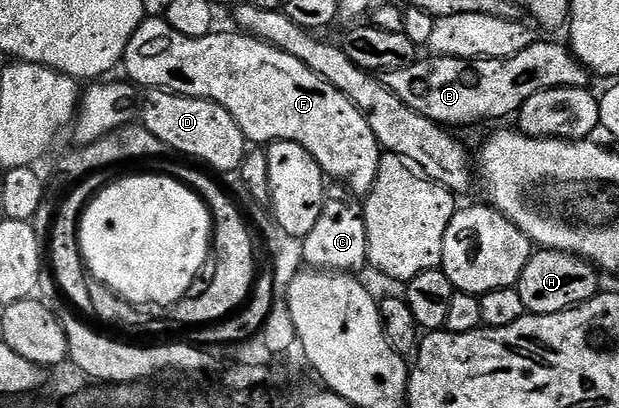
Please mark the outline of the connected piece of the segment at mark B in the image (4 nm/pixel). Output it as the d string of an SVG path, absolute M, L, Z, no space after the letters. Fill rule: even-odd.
M534 40L531 47L519 51L519 55L510 57L439 57L422 56L411 67L403 67L399 71L384 74L383 80L392 93L399 95L411 111L419 111L427 119L439 125L473 125L476 121L497 121L500 117L520 114L523 103L531 99L531 95L539 95L539 91L551 91L559 87L572 89L589 89L591 74L584 63L573 54L573 50L564 44L556 45L553 41Z

